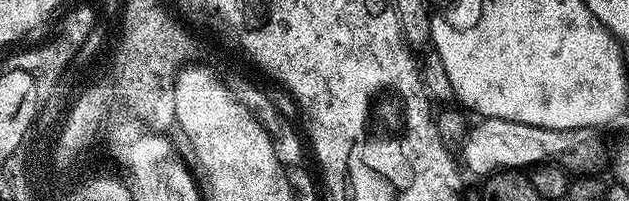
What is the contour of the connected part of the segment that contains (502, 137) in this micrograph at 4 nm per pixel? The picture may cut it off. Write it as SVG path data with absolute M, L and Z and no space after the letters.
M483 117L475 122L475 125L473 122L469 126L466 139L460 146L460 161L465 172L475 173L478 179L485 179L492 173L501 173L504 169L526 171L545 164L561 165L567 171L590 171L602 153L602 141L598 138L597 128L536 127L532 123L516 123L512 119L495 117Z

